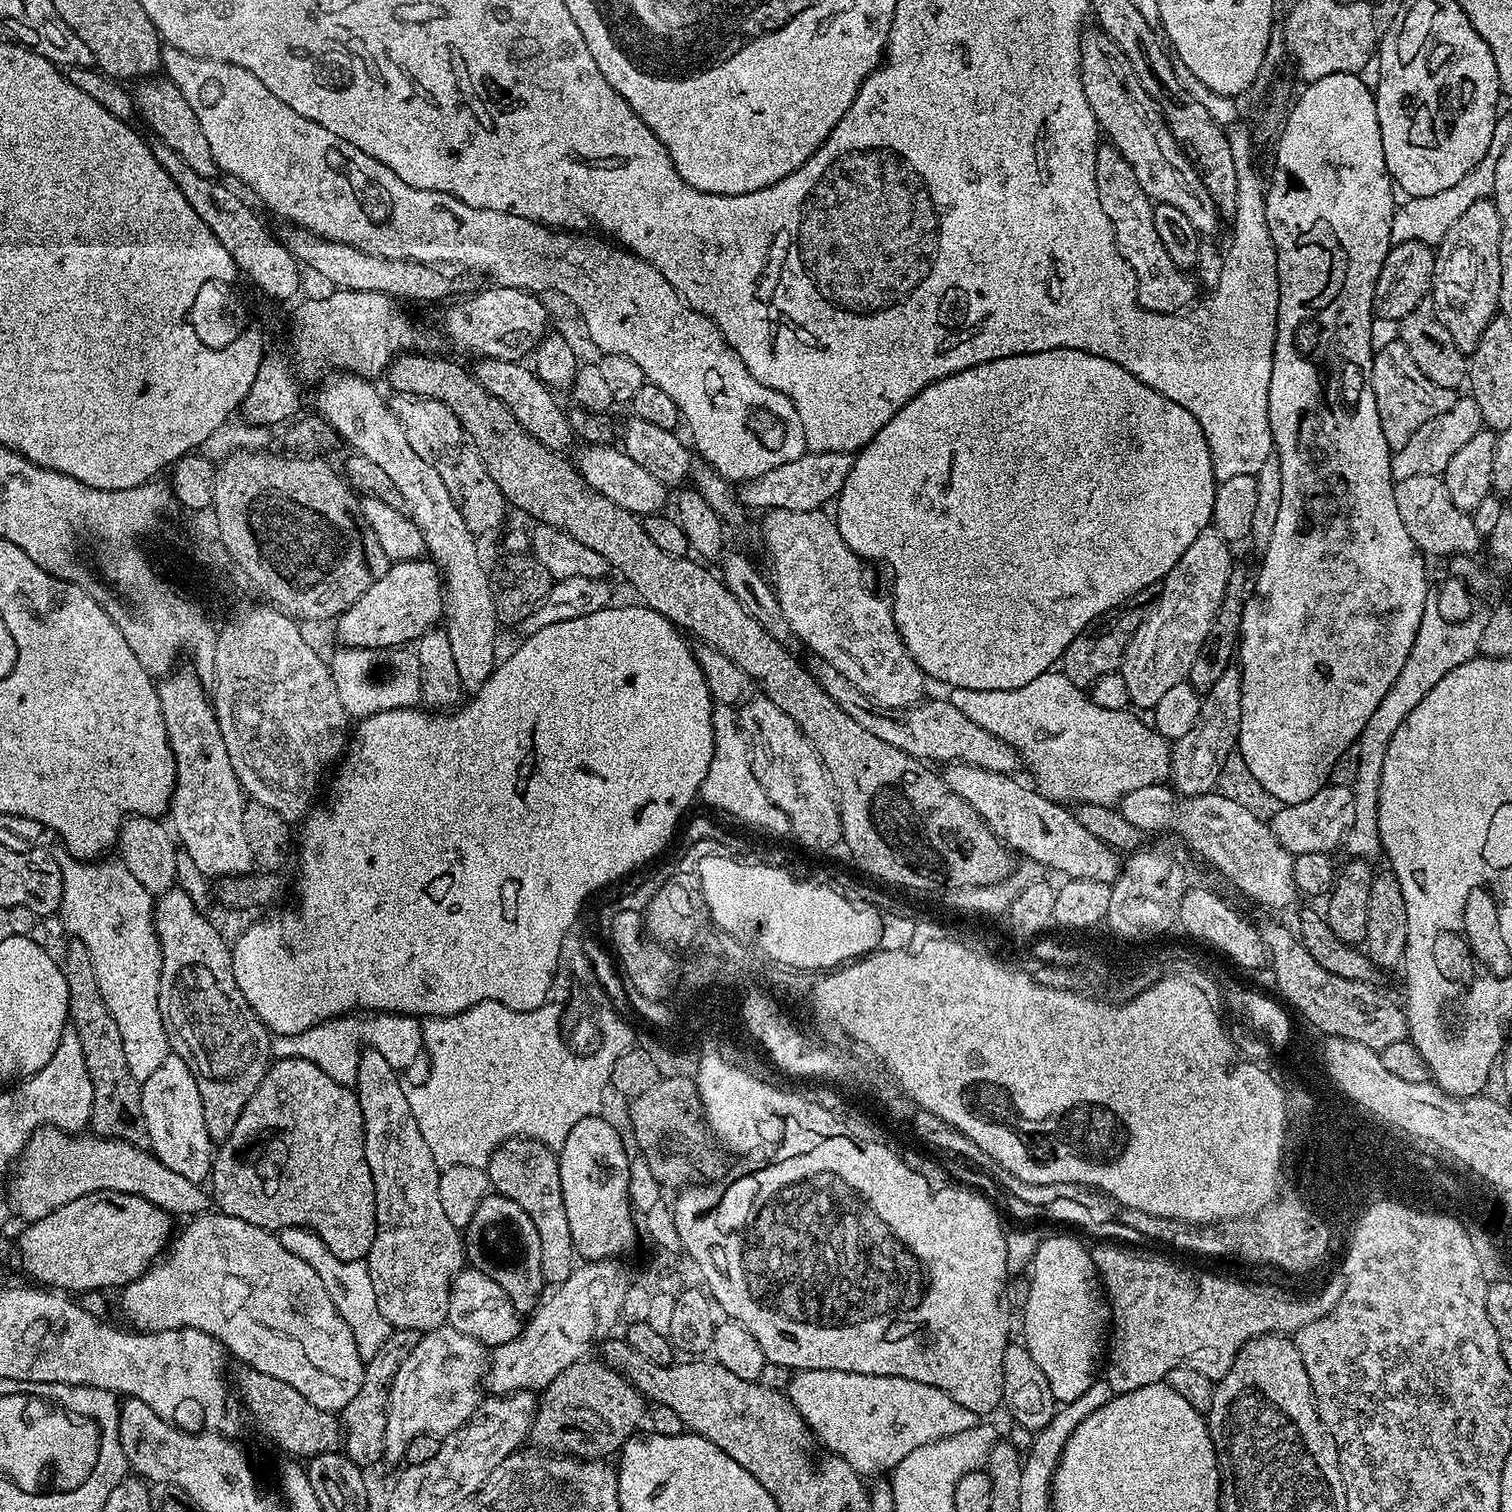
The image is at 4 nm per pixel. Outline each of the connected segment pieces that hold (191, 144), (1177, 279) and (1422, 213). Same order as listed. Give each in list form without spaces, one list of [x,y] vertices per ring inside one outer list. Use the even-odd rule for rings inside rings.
[[[167,78],[140,82],[135,88],[135,107],[139,115],[141,112],[145,122],[152,127],[155,139],[174,150],[174,154],[178,154],[178,158],[182,158],[182,162],[186,162],[186,166],[194,170],[194,174],[198,174],[204,180],[212,180],[218,172],[214,154],[210,154],[210,142],[206,142],[206,134],[202,134],[198,114],[194,114],[194,110],[190,110],[190,102],[182,98],[182,90],[178,90],[176,83]]]
[[[1111,142],[1095,149],[1092,158],[1092,182],[1098,186],[1100,209],[1106,214],[1108,224],[1114,230],[1117,253],[1130,266],[1136,279],[1136,298],[1146,312],[1175,312],[1183,309],[1198,293],[1198,284],[1185,269],[1174,266],[1158,230],[1154,227],[1154,202],[1138,186],[1130,162]]]
[[[1495,151],[1488,152],[1483,156],[1482,162],[1478,162],[1478,166],[1474,166],[1474,170],[1470,170],[1470,174],[1466,174],[1466,178],[1462,178],[1462,182],[1450,186],[1450,190],[1441,190],[1439,194],[1413,196],[1405,199],[1394,214],[1393,241],[1396,244],[1401,244],[1417,240],[1423,244],[1439,245],[1440,240],[1446,238],[1446,230],[1450,230],[1450,226],[1454,226],[1454,222],[1458,222],[1458,218],[1462,218],[1462,214],[1470,208],[1474,201],[1491,197],[1494,190],[1494,170],[1497,166],[1497,153]]]

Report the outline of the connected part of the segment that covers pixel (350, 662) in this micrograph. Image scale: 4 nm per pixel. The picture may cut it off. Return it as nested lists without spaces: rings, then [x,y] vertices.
[[[345,648],[339,651],[329,661],[329,668],[334,684],[338,689],[338,698],[349,717],[361,720],[370,714],[381,713],[382,710],[412,708],[419,705],[420,673],[413,661],[402,662],[395,666],[392,677],[380,682],[372,678],[375,653],[367,648]]]

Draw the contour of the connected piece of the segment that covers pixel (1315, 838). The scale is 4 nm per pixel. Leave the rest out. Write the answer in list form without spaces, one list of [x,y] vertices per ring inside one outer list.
[[[1329,783],[1318,790],[1306,802],[1286,804],[1277,807],[1277,812],[1270,819],[1272,833],[1278,838],[1280,845],[1293,857],[1315,852],[1331,853],[1331,848],[1339,849],[1344,843],[1344,835],[1354,826],[1354,794],[1346,783]]]

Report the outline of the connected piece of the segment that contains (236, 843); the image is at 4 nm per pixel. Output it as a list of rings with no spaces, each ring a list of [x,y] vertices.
[[[176,670],[167,678],[161,679],[158,684],[160,701],[162,702],[162,718],[166,718],[166,734],[170,742],[170,748],[174,754],[174,766],[176,767],[176,785],[174,786],[174,794],[172,795],[172,803],[170,805],[170,828],[174,833],[177,841],[182,845],[190,857],[194,860],[198,870],[204,878],[219,878],[221,876],[243,876],[253,871],[252,855],[250,854],[250,846],[246,842],[246,833],[242,827],[242,810],[246,803],[246,793],[240,786],[240,780],[234,774],[234,766],[230,766],[230,754],[226,754],[226,742],[222,742],[222,730],[218,726],[218,718],[216,717],[216,709],[213,701],[210,699],[209,693],[204,688],[202,682],[196,676],[195,671],[180,672]]]

